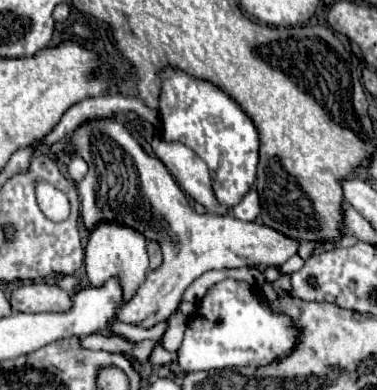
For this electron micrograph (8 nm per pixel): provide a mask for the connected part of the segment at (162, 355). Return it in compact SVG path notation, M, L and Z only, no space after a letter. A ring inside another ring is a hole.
M157 347L157 349L151 353L149 359L151 359L153 365L167 365L167 363L171 363L171 361L177 359L177 353L169 353L169 351L165 351L163 347Z

